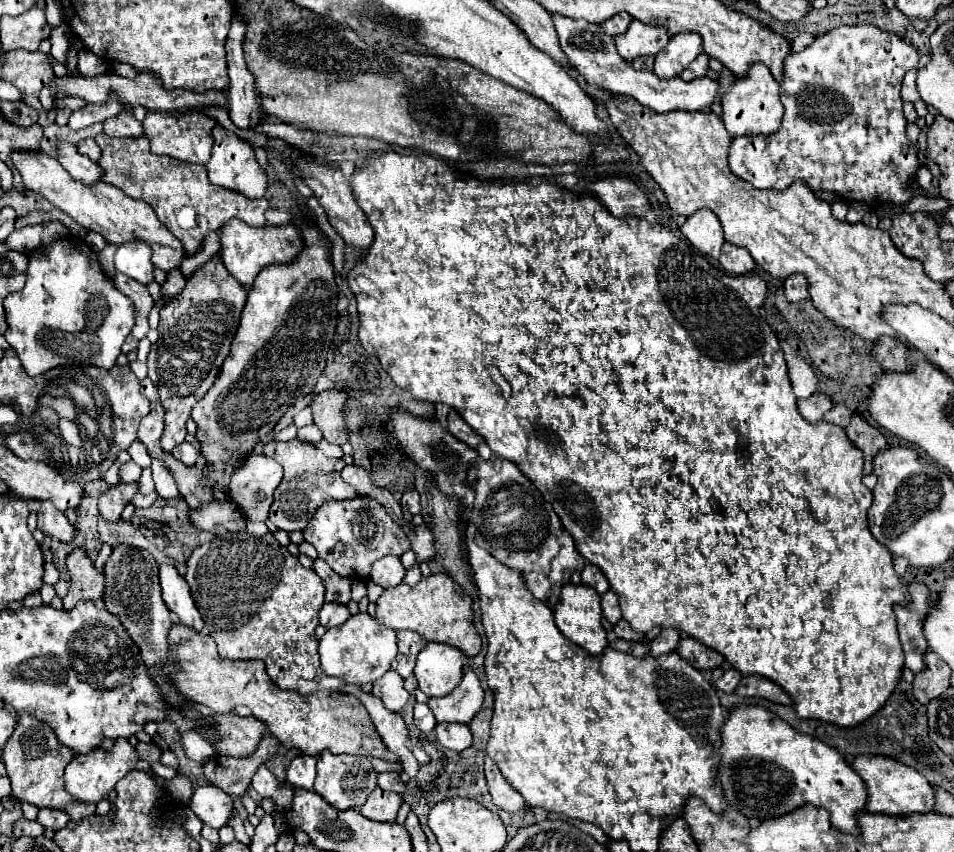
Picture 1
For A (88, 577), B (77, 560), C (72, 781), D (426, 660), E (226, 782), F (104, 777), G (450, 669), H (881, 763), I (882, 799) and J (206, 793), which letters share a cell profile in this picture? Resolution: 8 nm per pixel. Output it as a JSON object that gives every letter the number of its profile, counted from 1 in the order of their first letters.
{"A":1,"B":1,"C":2,"D":3,"E":4,"F":2,"G":3,"H":5,"I":5,"J":6}

